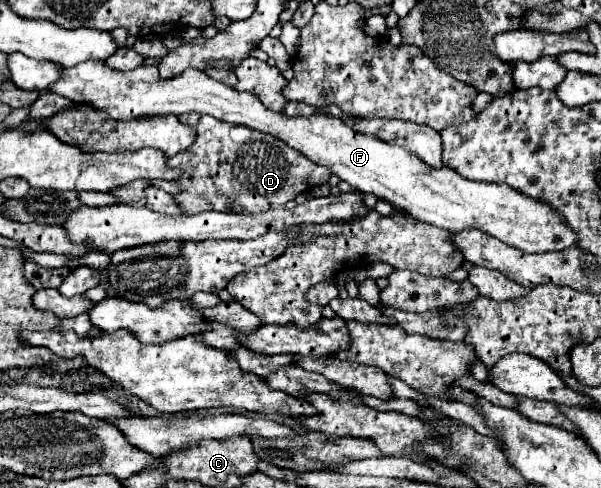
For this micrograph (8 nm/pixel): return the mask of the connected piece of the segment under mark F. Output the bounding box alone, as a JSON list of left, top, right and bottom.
[50,62,576,252]

